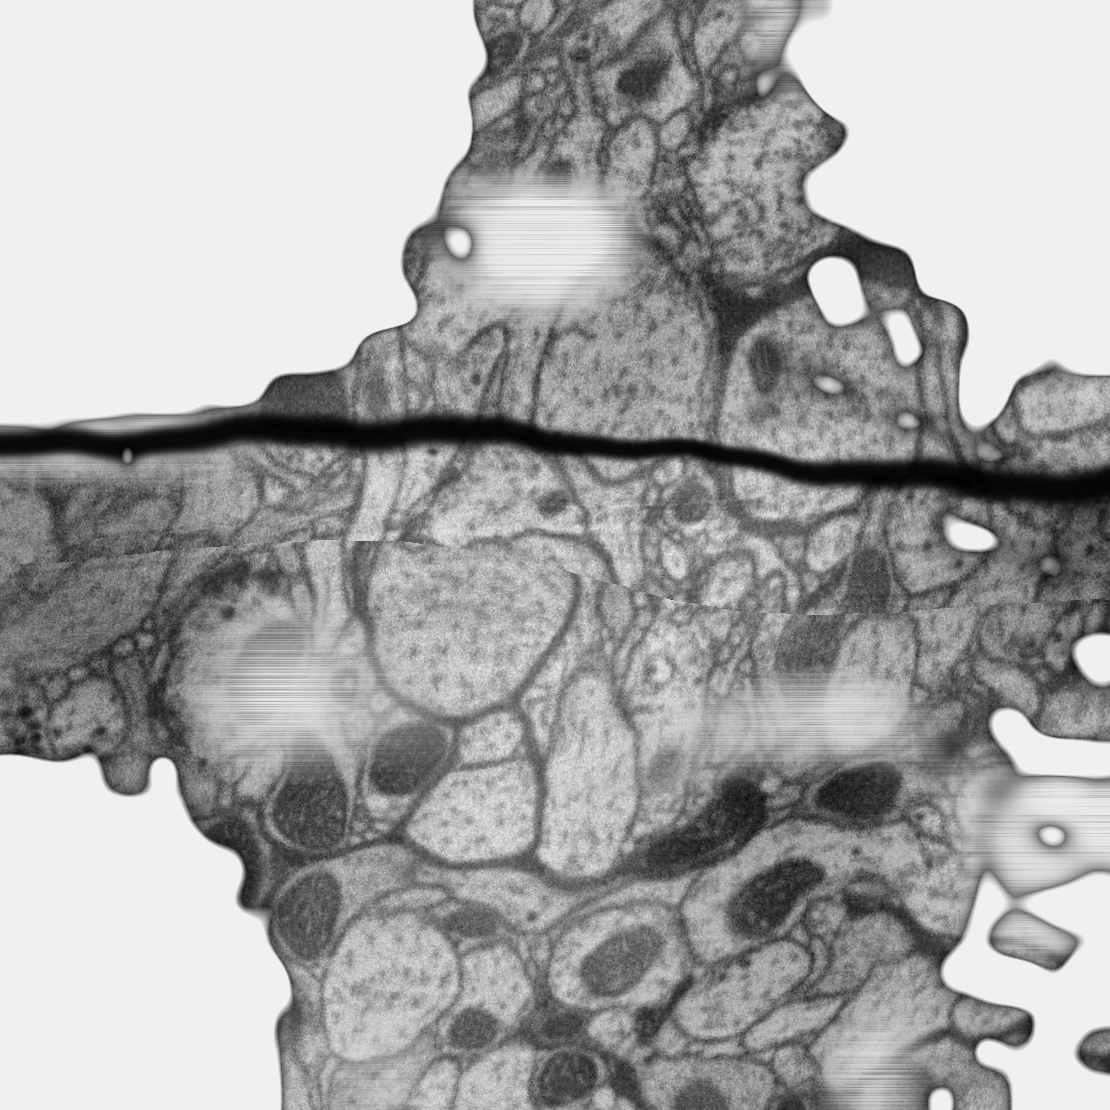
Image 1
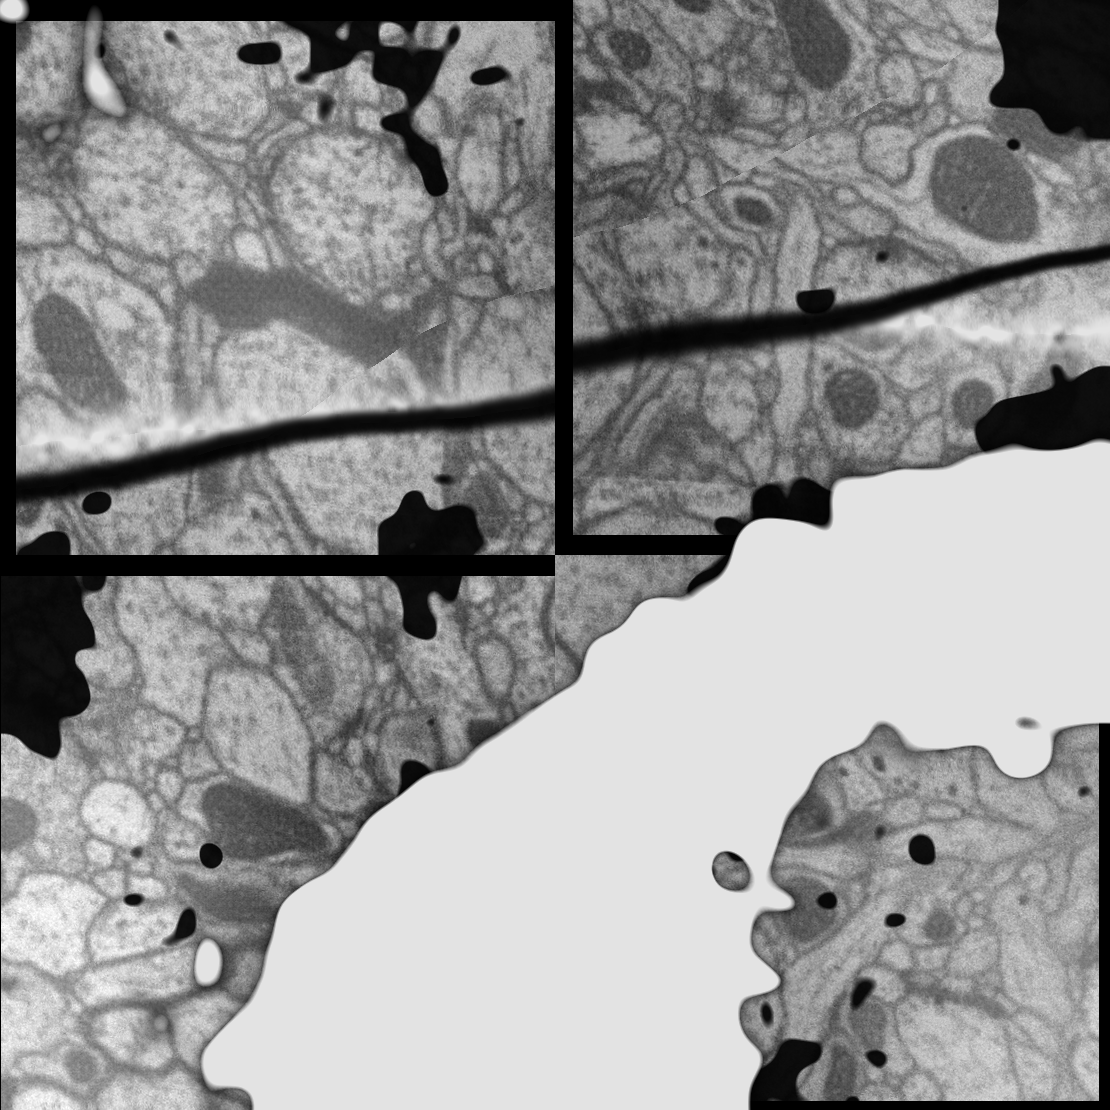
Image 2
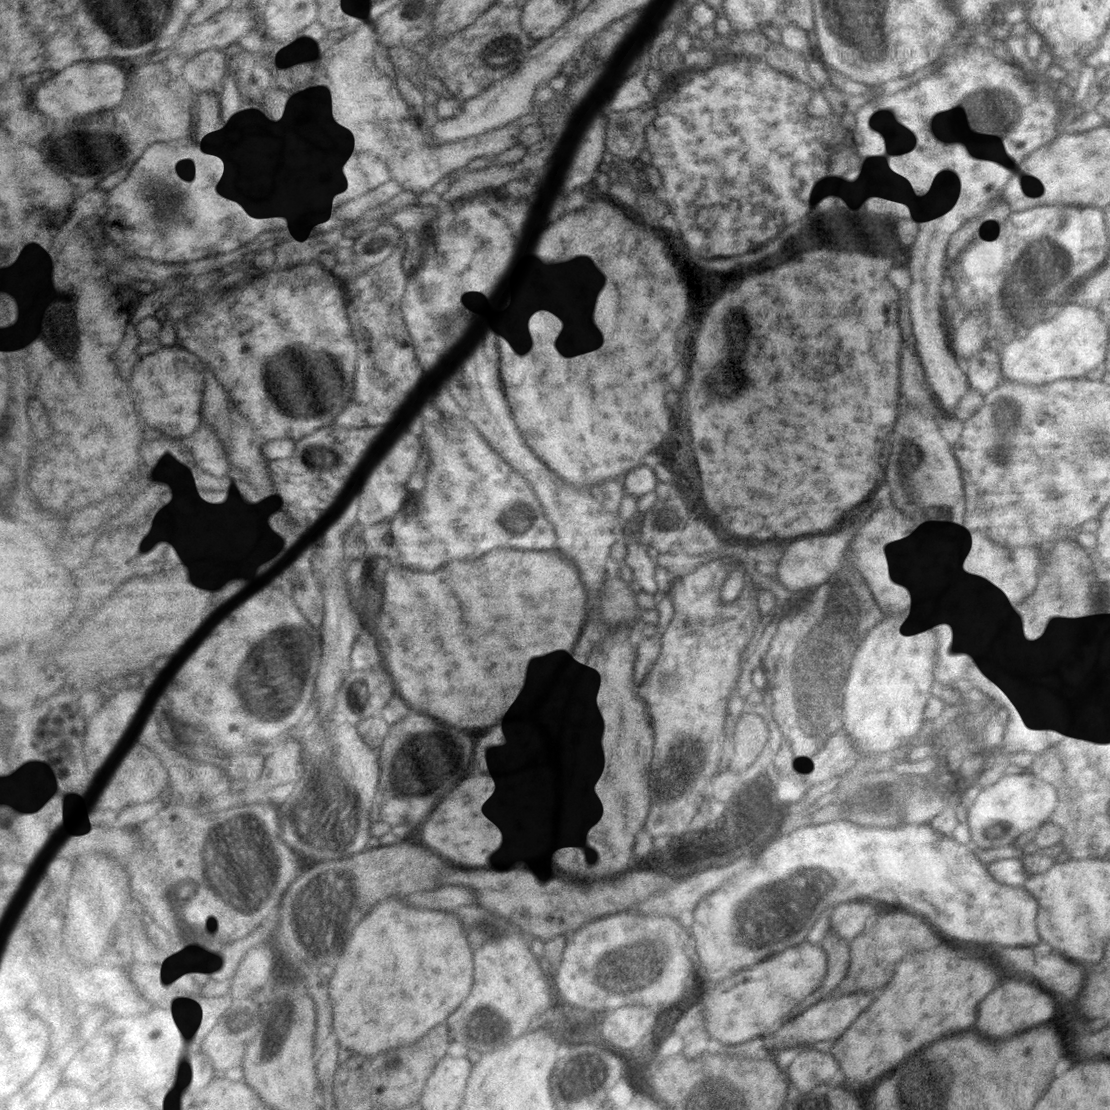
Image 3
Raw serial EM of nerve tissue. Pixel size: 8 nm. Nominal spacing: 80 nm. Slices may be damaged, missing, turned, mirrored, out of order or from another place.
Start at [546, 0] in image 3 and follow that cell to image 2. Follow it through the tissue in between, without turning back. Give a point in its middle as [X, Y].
[591, 10]

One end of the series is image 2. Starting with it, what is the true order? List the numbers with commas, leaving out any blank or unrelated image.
2, 1, 3

